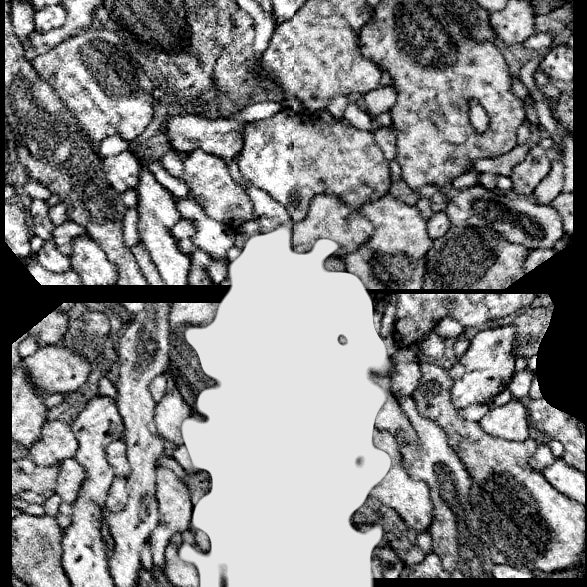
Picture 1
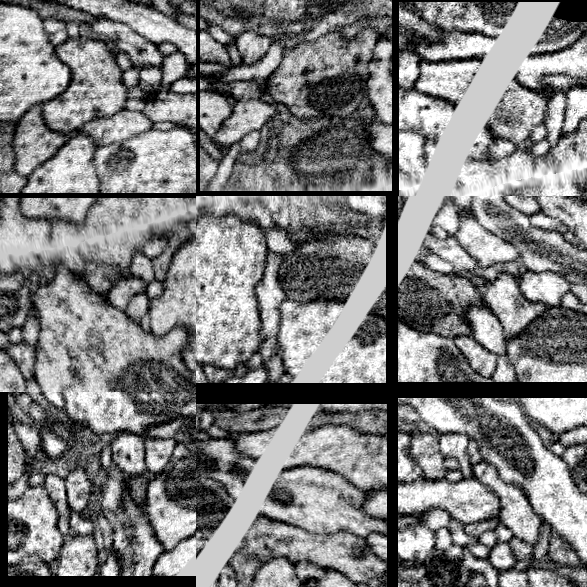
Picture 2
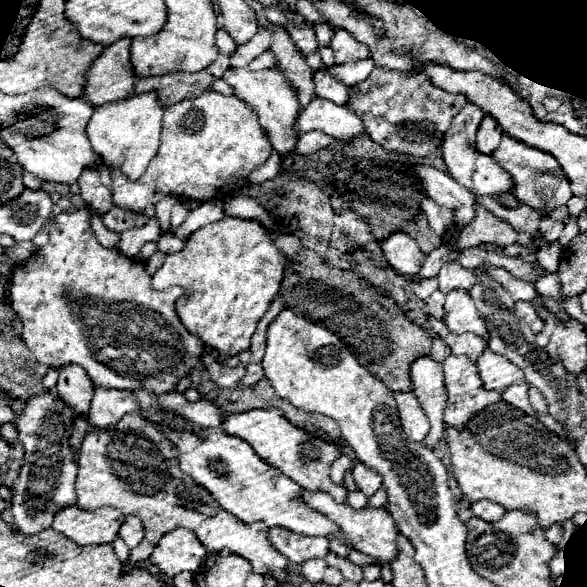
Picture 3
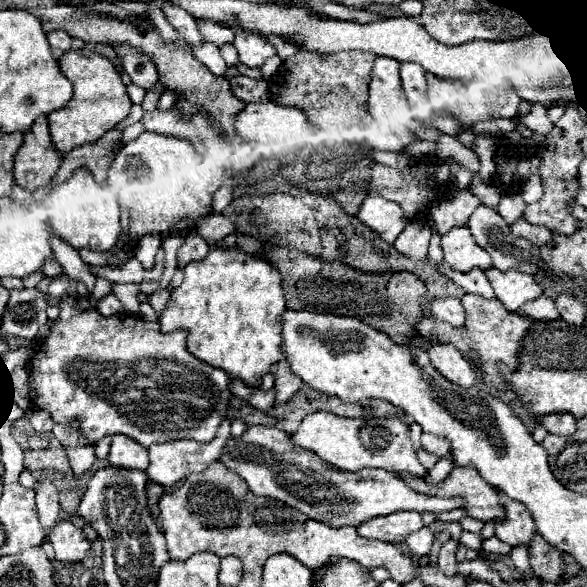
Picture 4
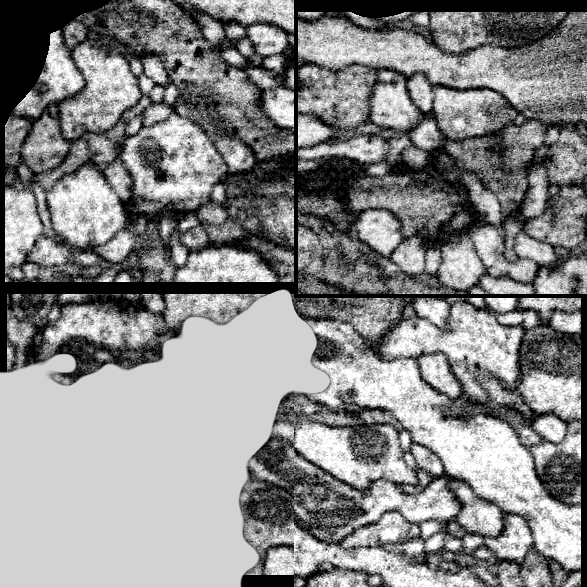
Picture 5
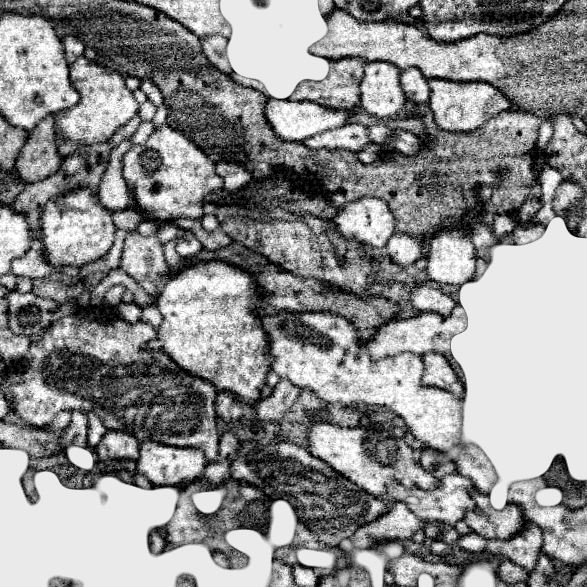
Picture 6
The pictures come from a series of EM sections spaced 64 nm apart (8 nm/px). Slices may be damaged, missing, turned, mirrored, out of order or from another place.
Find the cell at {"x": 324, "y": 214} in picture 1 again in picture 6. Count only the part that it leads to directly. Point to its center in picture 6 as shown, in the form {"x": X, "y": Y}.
{"x": 76, "y": 230}

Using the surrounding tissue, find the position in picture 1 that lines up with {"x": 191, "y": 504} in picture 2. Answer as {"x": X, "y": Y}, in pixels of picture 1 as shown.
{"x": 534, "y": 513}

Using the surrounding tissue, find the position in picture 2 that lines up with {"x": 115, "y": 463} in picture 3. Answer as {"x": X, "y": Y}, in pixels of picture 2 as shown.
{"x": 181, "y": 494}

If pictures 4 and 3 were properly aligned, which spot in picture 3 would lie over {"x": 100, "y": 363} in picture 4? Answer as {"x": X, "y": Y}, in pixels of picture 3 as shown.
{"x": 82, "y": 288}

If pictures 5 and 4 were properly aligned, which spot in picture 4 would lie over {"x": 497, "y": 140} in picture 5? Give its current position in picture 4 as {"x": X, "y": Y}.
{"x": 498, "y": 127}

